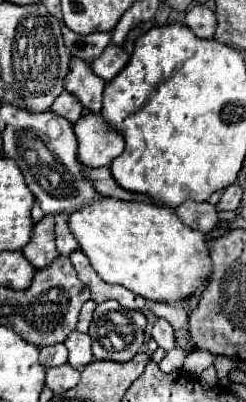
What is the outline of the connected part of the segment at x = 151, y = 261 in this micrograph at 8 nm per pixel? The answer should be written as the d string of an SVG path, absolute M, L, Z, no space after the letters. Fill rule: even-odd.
M98 195L92 203L72 211L68 225L104 281L122 285L144 299L162 303L180 301L202 289L210 277L212 261L204 235L188 229L176 217L174 209Z

